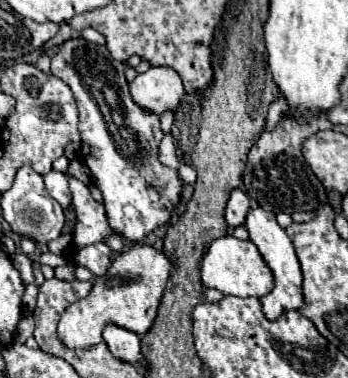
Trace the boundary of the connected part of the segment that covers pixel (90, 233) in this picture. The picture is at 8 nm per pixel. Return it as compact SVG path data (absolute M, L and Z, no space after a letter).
M69 177L69 187L73 193L73 209L77 215L75 231L73 231L75 249L103 241L107 235L113 233L109 223L107 223L103 203L95 201L91 197L87 185L73 179L73 177Z

